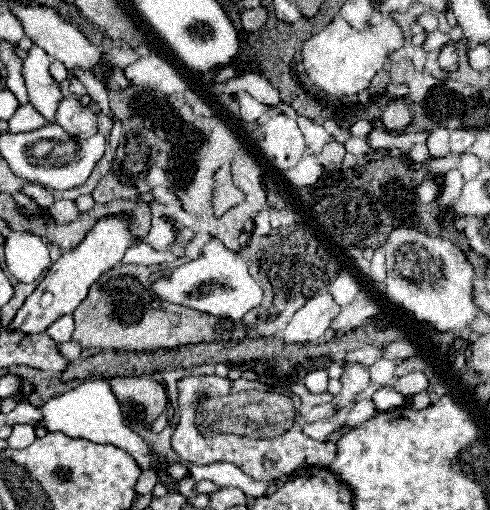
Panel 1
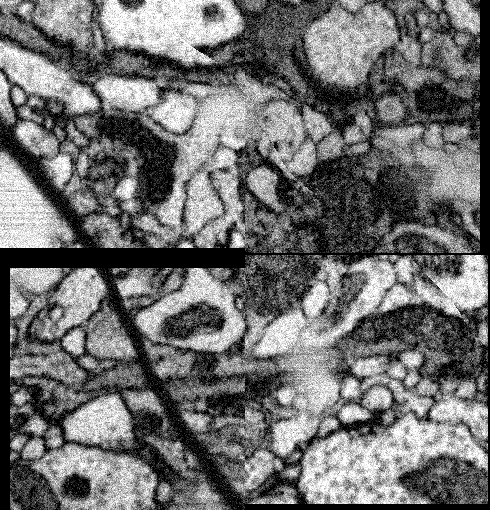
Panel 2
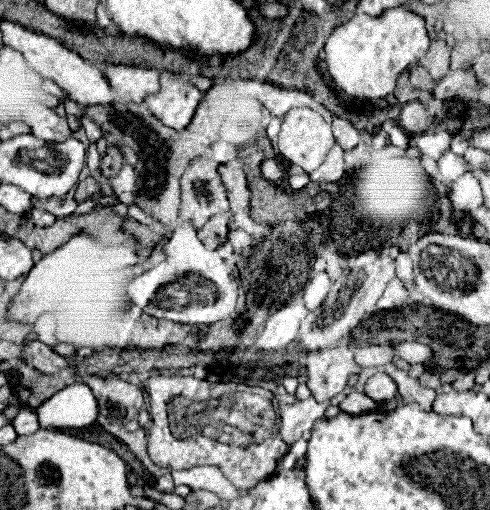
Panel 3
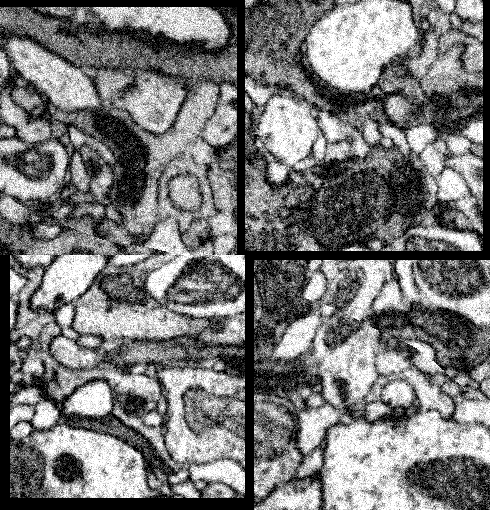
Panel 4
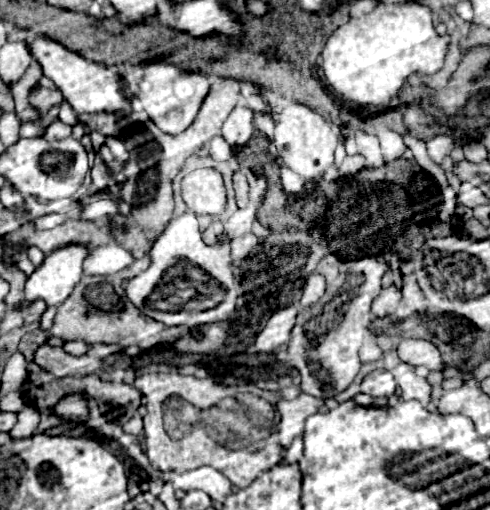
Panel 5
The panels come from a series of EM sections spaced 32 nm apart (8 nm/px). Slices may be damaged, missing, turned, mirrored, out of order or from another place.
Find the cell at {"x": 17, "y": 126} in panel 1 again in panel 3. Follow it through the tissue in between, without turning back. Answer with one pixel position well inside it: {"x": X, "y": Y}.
{"x": 17, "y": 127}

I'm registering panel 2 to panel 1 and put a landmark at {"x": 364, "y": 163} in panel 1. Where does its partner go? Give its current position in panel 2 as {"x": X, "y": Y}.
{"x": 360, "y": 153}

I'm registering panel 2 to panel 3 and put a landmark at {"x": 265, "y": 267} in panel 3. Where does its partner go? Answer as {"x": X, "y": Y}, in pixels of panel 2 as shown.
{"x": 262, "y": 275}

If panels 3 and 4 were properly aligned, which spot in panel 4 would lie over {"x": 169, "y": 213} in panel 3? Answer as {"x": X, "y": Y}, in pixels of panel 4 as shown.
{"x": 151, "y": 215}

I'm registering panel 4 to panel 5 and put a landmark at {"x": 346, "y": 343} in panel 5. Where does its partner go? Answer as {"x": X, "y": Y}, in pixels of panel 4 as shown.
{"x": 364, "y": 352}

